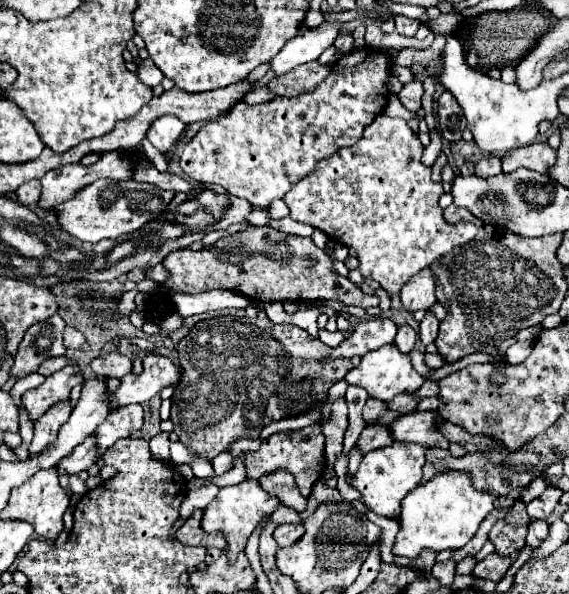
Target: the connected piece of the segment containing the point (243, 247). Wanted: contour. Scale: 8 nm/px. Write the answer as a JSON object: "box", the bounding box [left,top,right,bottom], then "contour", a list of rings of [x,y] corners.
{"box":[145,226,379,318],"contour":[[[251,226],[245,232],[237,232],[217,240],[215,244],[195,252],[191,248],[175,250],[163,260],[169,278],[163,282],[167,290],[153,294],[147,300],[145,318],[161,318],[169,312],[171,292],[207,292],[207,290],[231,290],[257,302],[309,302],[309,300],[337,300],[341,304],[371,308],[379,306],[377,296],[367,296],[355,288],[355,284],[337,274],[331,258],[313,244],[311,238],[291,236],[271,226]]]}

